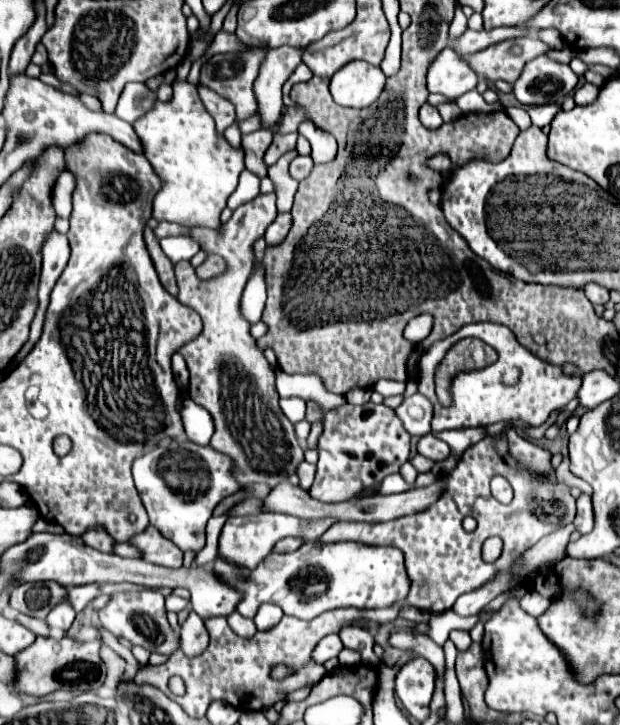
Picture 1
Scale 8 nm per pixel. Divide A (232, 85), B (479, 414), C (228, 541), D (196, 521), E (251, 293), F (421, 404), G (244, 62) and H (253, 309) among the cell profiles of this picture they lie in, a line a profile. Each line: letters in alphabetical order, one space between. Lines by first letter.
A G
B
C
D
E H
F

